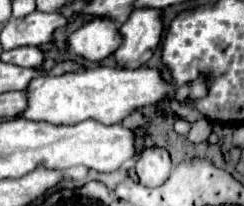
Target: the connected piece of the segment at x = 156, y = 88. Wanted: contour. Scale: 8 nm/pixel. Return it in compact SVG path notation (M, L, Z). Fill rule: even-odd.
M96 66L88 70L78 70L78 72L64 72L60 76L42 74L30 80L24 94L26 94L28 106L20 116L26 120L34 120L34 122L44 120L44 122L60 126L60 124L78 124L90 118L102 124L118 124L134 108L156 106L164 96L176 98L180 102L186 102L188 98L198 100L206 94L206 82L204 78L200 78L194 84L186 84L176 90L174 86L162 80L156 68L142 66L136 70L126 70L126 68Z

